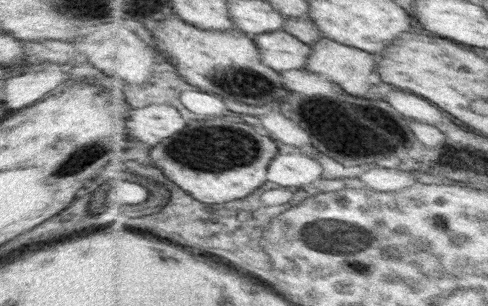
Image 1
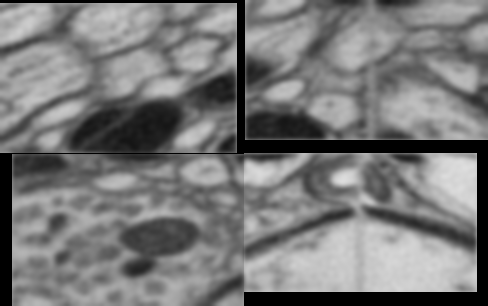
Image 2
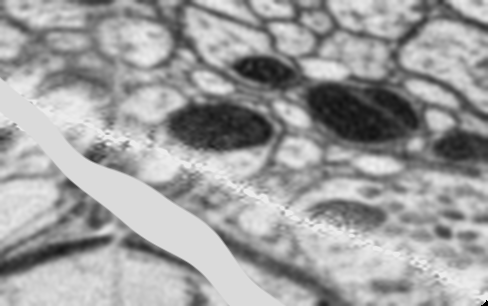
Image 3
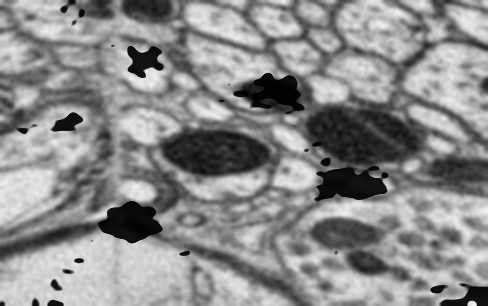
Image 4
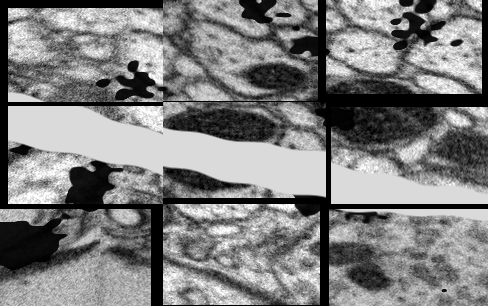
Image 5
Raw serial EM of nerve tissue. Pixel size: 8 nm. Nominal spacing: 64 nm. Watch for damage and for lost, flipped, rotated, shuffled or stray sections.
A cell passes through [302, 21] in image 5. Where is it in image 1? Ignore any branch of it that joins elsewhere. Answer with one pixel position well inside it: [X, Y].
[256, 17]

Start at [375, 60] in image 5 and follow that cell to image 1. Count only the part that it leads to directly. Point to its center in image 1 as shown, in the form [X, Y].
[350, 68]

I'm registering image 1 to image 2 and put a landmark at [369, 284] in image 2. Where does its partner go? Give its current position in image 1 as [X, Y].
[107, 299]

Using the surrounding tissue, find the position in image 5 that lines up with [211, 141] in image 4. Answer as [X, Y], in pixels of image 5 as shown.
[214, 120]

